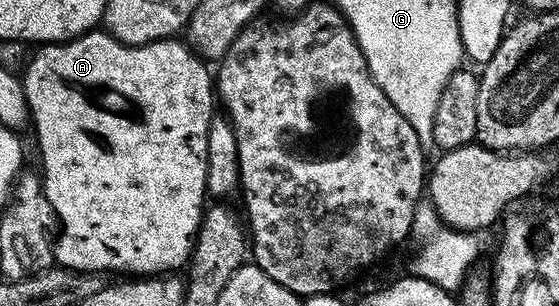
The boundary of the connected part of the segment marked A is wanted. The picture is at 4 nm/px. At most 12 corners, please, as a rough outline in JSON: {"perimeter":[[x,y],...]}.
{"perimeter":[[45,43],[20,78],[62,269],[188,266],[211,69]]}

